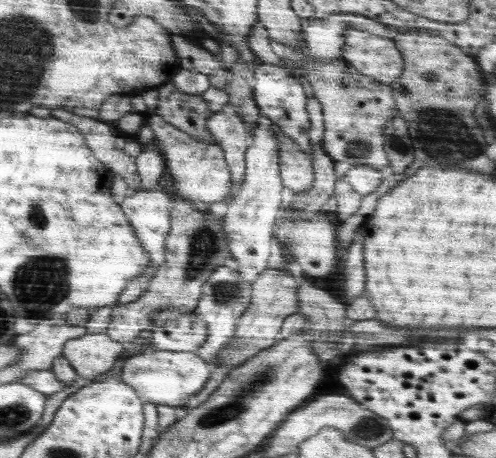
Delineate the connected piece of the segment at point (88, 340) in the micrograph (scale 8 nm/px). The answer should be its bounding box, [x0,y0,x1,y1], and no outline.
[62,333,125,379]

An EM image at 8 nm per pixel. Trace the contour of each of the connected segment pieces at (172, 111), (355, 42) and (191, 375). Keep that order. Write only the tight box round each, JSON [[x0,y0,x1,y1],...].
[[156,80,216,143],[342,30,405,85],[120,351,210,411]]

